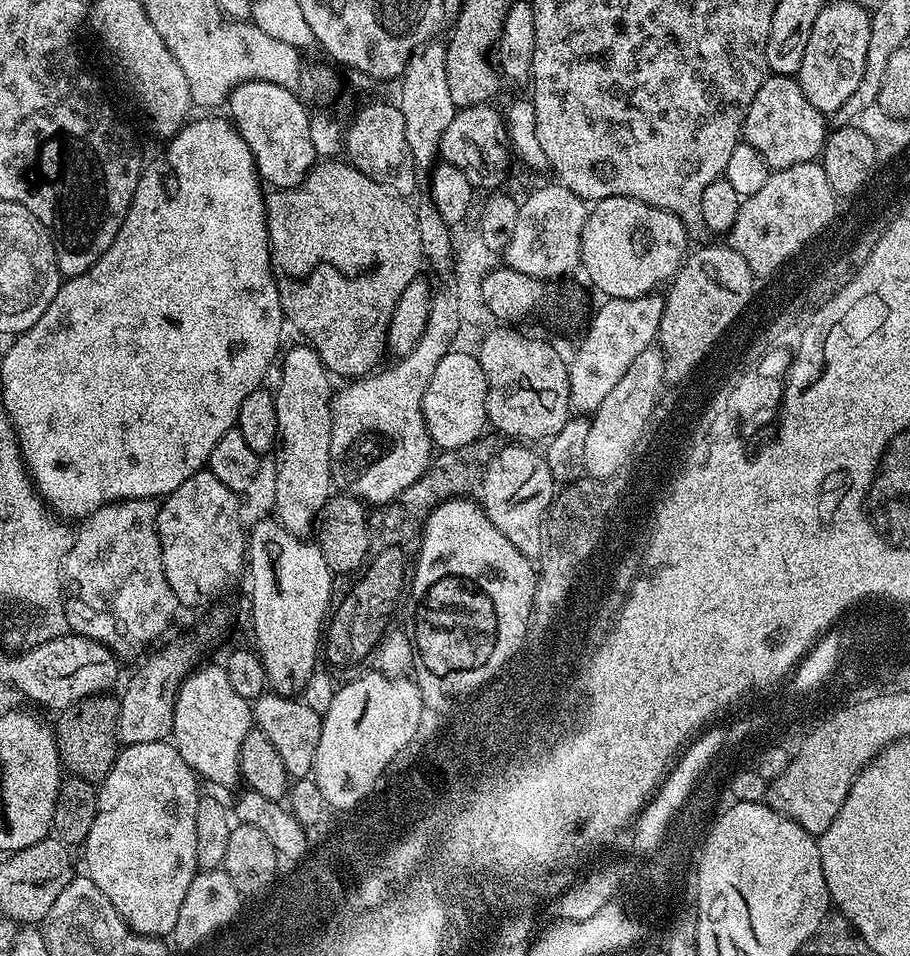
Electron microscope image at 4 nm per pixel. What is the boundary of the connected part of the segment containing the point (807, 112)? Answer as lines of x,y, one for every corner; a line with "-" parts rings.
765,75
762,86
758,86
758,94
754,94
750,106
742,114
743,143
754,146
772,170
813,163
823,153
829,131
825,113
810,106
810,98
802,94
796,76

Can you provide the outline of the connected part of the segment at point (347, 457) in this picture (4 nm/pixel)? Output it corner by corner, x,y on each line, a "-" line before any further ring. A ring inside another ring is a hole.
455,275
444,276
440,280
440,289
435,289
432,305
429,310
428,325
421,340
414,346
408,356
401,356
389,366
385,372
373,371
371,374
353,379
344,389
337,391
332,397
332,429
330,430
330,466
332,478
340,484
345,493
363,500
365,505
379,506
395,500
402,490
406,490
421,476
434,456
434,445
428,436
426,422
422,414
422,398
426,394
426,386
430,386
430,374
434,374
434,366
442,362
447,352
452,351
452,343
456,341
462,327
458,311
458,280

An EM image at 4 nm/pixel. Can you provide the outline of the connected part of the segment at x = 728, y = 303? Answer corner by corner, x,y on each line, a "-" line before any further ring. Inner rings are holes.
716,244
713,248
689,251
684,263
676,271
666,288
664,309
660,323
659,344
668,348
669,376
684,376
688,367
696,363
713,337
739,312
748,299
749,278
746,258
734,247

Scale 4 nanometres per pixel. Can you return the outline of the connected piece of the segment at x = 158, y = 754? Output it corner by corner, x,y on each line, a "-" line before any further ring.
168,740
121,747
110,774
98,786
94,826
90,826
90,834
82,845
84,864
88,867
86,875
106,894
128,927
143,936
167,938
172,934
186,890
197,874
198,834
194,831
194,814
202,795
199,786
196,773
182,762
182,754

